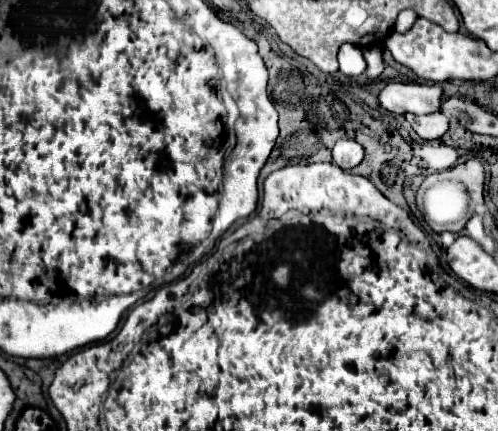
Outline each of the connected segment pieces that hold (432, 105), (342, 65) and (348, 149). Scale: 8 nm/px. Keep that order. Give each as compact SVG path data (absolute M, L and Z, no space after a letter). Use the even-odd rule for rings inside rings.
M389 82L379 94L379 102L393 114L433 114L441 108L441 96L439 84Z
M343 44L339 48L339 70L345 76L361 76L367 68L367 62L363 58L361 46L355 44Z
M341 138L335 146L333 146L333 162L343 168L343 170L351 170L355 166L361 164L365 156L365 150L361 144L357 144L351 138Z

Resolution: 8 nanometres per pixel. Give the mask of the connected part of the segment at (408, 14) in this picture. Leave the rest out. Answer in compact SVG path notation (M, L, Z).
M407 8L407 10L399 12L397 22L395 22L395 30L397 30L397 32L407 32L407 30L415 24L415 20L417 20L417 18L419 18L419 16L417 16L417 12L415 12L415 10L411 10L411 8Z

